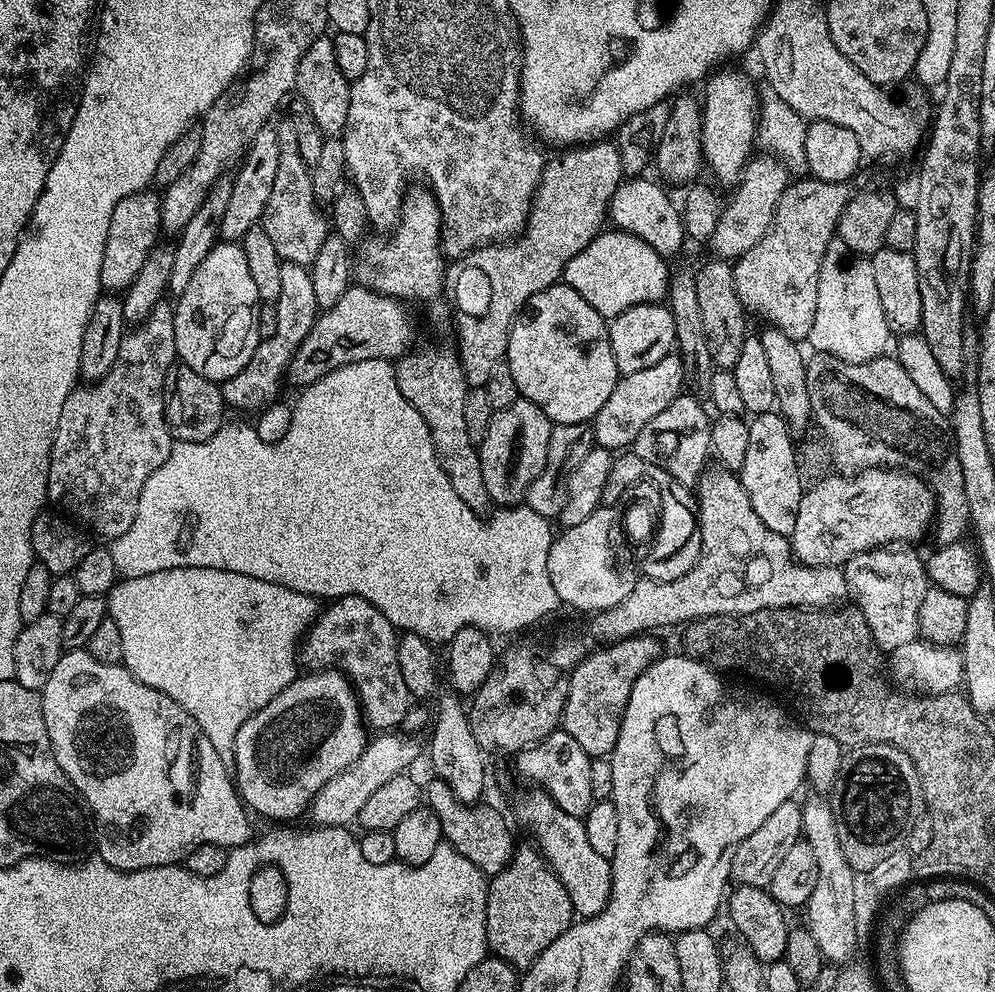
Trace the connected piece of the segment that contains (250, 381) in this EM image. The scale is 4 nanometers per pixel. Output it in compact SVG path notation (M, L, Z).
M280 314L275 333L269 340L260 341L254 354L250 354L250 362L246 362L244 369L234 379L223 381L222 391L225 405L229 409L237 408L240 412L256 414L268 404L275 403L281 395L279 394L280 387L285 387L290 362L298 346L302 346L306 334L310 334L315 321L316 316L312 314L309 316Z

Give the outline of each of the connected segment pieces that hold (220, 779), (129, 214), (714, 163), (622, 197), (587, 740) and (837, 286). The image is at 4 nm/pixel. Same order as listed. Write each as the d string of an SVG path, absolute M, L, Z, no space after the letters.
M87 650L65 651L42 690L42 710L46 718L46 730L50 734L54 758L58 766L62 766L66 778L70 778L70 782L80 793L94 821L94 848L95 851L96 848L100 851L97 852L99 859L105 860L110 866L123 872L133 872L143 868L157 868L163 864L180 864L187 861L188 855L203 844L213 844L231 850L249 843L251 836L248 835L252 832L251 826L248 825L249 813L246 811L244 801L240 799L240 793L236 791L233 773L229 765L222 762L218 750L214 750L210 738L200 728L200 723L195 716L182 710L182 706L178 706L174 698L166 698L162 690L154 690L146 686L146 682L134 678L123 663L98 662Z
M152 190L130 194L126 206L119 209L118 215L110 218L110 230L106 230L106 250L102 250L101 289L108 294L127 292L138 270L142 270L142 262L146 262L149 252L156 247L161 236L160 196Z
M728 70L713 71L703 85L700 146L707 171L712 171L711 179L717 185L735 186L740 183L744 166L753 155L752 144L754 148L757 143L756 125L762 100L759 95L756 97L756 88L746 73L724 71Z
M628 178L616 189L612 204L608 207L608 214L613 224L619 231L629 232L642 242L654 246L658 254L665 258L673 258L680 252L680 247L686 244L686 233L684 231L684 218L681 209L663 192L655 179L644 180L645 178Z
M641 634L597 647L597 652L589 651L571 669L562 728L570 734L570 738L582 745L582 750L586 750L588 756L611 757L618 742L618 730L626 702L630 702L630 690L634 690L634 682L638 682L640 675L662 655L660 644L654 637L652 634Z
M839 238L833 239L822 258L818 274L818 306L814 310L812 333L806 337L807 343L812 343L816 352L825 352L846 362L866 362L889 351L888 339L890 333L886 326L886 314L882 314L882 302L878 302L871 259L851 252Z

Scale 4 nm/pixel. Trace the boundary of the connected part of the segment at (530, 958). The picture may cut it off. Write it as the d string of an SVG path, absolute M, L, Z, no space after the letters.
M517 847L513 851L512 859L508 865L488 880L488 901L486 902L486 938L488 939L488 950L493 956L505 960L517 970L526 970L562 934L574 923L574 913L570 894L566 894L566 886L554 874L552 867L544 861L539 848Z

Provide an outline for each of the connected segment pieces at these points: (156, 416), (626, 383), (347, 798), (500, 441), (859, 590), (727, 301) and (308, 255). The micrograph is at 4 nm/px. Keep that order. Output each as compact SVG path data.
M161 302L154 306L150 318L146 318L131 330L125 331L124 341L118 350L118 358L114 358L114 366L110 366L108 373L101 380L85 383L83 385L85 388L83 386L73 388L72 393L66 398L66 403L62 406L62 414L58 414L58 426L54 434L52 453L50 454L50 470L48 471L48 500L56 503L55 507L61 513L79 521L85 529L88 527L90 531L105 536L105 541L117 540L122 534L126 534L126 530L130 530L130 522L134 522L134 514L138 514L138 498L146 486L146 478L150 478L150 474L154 474L154 470L158 470L158 466L162 466L162 462L166 462L166 458L170 458L174 437L164 417L164 383L177 360L176 343L174 342L174 308L171 303Z
M669 354L662 358L662 362L649 366L647 370L638 370L638 374L621 376L610 398L602 402L602 410L598 410L596 419L591 421L593 441L609 450L627 449L638 438L642 426L646 426L650 418L662 414L662 410L666 410L666 406L670 406L670 402L681 395L685 384L684 363L676 354Z
M388 730L383 734L376 734L368 741L362 754L342 774L338 774L322 786L322 790L312 799L310 805L311 823L322 828L342 828L359 817L362 806L380 789L390 778L398 778L409 771L408 768L416 759L422 756L422 744L415 735L401 734L396 730Z
M523 398L510 406L493 411L492 421L486 430L486 438L479 441L478 451L482 462L482 478L486 481L488 499L496 506L516 506L527 497L530 486L546 466L546 452L550 450L550 434L553 423L534 402Z
M875 546L869 552L854 554L854 558L842 565L848 596L856 599L853 600L855 607L866 618L866 626L870 626L876 647L884 654L918 639L918 606L922 606L922 598L930 587L925 561L904 548L907 547Z
M719 258L709 259L709 264L704 264L700 269L695 269L696 289L698 290L698 307L702 313L702 326L706 329L706 343L710 349L710 358L713 365L720 370L730 370L738 362L738 354L742 354L745 336L749 335L750 328L744 321L746 310L736 293L734 286L734 274L732 273L733 265L727 260Z
M284 118L276 124L278 130L278 171L274 177L274 187L270 189L270 202L266 202L263 225L266 235L274 241L274 250L278 250L281 261L285 265L304 264L311 266L318 252L322 250L322 242L330 234L330 220L324 216L321 205L317 203L314 186L311 185L310 166L298 154L298 137L294 135L294 122Z

